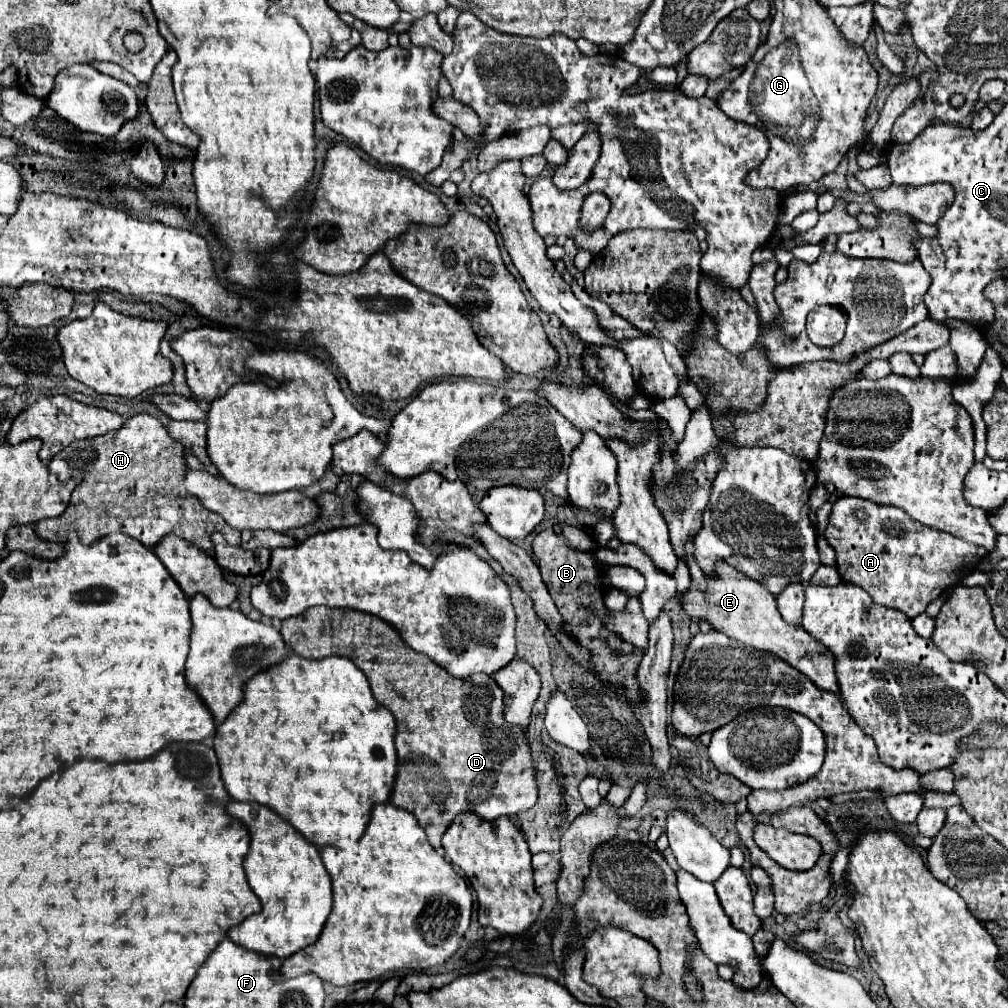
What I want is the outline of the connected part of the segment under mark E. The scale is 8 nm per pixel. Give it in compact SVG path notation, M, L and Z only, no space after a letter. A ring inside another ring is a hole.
M720 563L718 577L708 579L708 587L708 593L700 593L692 583L690 591L682 599L682 607L692 619L704 619L716 631L726 633L730 639L780 657L782 661L804 673L818 689L840 695L840 685L834 673L834 657L830 655L830 651L822 643L812 639L800 625L792 627L784 623L774 597L764 589L762 583L748 579L728 563Z

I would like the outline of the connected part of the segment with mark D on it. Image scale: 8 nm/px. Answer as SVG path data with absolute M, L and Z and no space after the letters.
M312 607L308 609L306 613L298 615L298 617L290 617L286 621L282 621L282 629L280 629L280 635L284 639L284 643L288 647L292 647L294 653L302 655L302 657L310 657L310 659L324 659L328 655L346 655L348 659L354 661L354 665L358 669L364 671L364 675L368 677L368 683L372 687L372 695L374 699L388 707L388 711L394 715L396 719L396 735L394 735L394 743L396 743L396 753L398 753L398 767L396 767L396 779L394 779L394 787L392 787L392 795L390 795L390 803L394 803L396 807L400 809L406 809L410 811L416 821L424 827L426 835L428 835L428 841L434 849L440 849L440 839L444 835L444 831L448 829L448 825L454 821L456 815L460 813L476 813L478 817L486 819L486 821L494 821L502 815L516 815L520 811L526 811L530 809L534 803L536 803L536 775L532 771L532 755L528 751L528 741L526 741L526 735L524 731L520 731L518 727L512 727L510 723L504 723L504 693L500 691L500 687L496 687L496 683L492 683L492 677L488 675L472 675L468 679L456 679L452 677L448 671L444 671L442 667L438 667L432 659L428 659L426 655L422 653L416 653L412 651L404 641L402 637L398 635L398 631L394 631L394 627L390 627L388 623L384 623L382 619L374 617L374 615L368 615L368 613L360 613L360 611L354 611L354 609L330 609L330 607Z

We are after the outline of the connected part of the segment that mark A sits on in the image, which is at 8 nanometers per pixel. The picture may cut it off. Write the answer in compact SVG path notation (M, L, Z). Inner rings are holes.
M844 495L834 501L830 523L826 529L826 541L836 551L836 567L844 583L862 587L872 597L874 603L902 611L908 619L914 619L916 615L924 613L928 603L940 597L946 589L958 585L962 577L970 575L986 555L982 547L970 545L954 535L924 527L922 523L908 519L908 515L898 507L876 505L876 503L868 503L866 499L852 499Z

